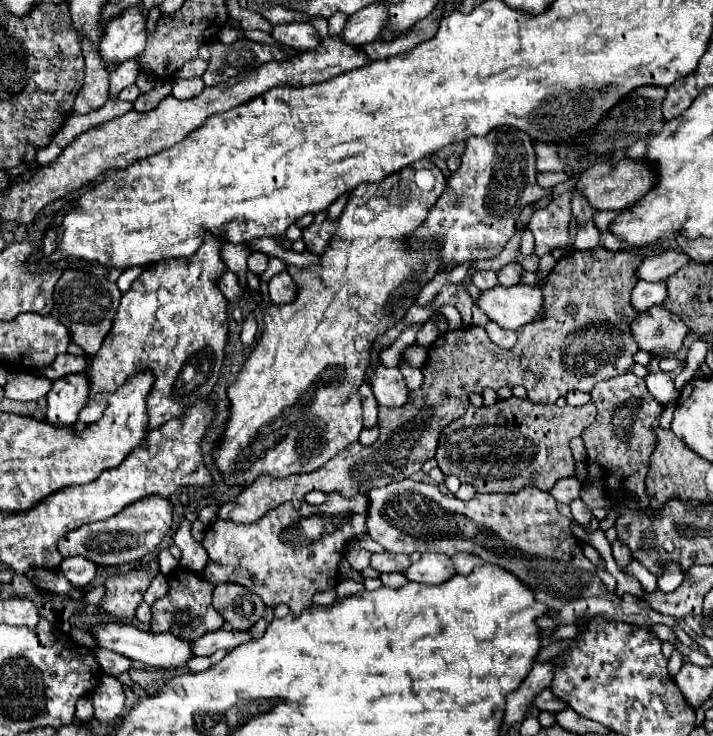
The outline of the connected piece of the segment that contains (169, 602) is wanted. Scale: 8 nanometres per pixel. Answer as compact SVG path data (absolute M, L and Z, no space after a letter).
M173 570L169 574L169 592L157 600L151 606L151 632L163 634L171 632L173 636L181 640L195 640L197 636L203 636L207 632L219 630L225 620L221 620L221 614L211 606L211 594L213 594L213 584L209 584L205 578L199 574L187 572L187 570Z

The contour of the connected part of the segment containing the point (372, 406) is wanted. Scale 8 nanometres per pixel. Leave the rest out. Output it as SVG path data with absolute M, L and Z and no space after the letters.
M361 384L359 394L363 400L363 426L373 428L377 424L377 400L375 400L369 384Z

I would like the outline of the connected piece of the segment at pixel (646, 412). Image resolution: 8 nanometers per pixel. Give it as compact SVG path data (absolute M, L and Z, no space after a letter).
M627 372L623 376L597 382L591 390L591 402L597 406L597 420L583 430L581 438L587 450L589 476L583 482L581 498L595 508L621 508L625 498L637 496L637 506L641 510L649 508L649 496L645 490L645 478L649 470L649 456L655 450L657 438L653 426L663 412L663 406L649 396L645 380Z

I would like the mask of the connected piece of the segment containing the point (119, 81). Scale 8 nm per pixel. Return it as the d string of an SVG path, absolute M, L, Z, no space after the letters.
M127 60L125 64L119 64L119 66L109 74L109 82L111 82L109 96L111 96L111 98L117 98L117 94L119 94L123 88L135 84L137 76L139 76L139 66L137 66L135 60Z

